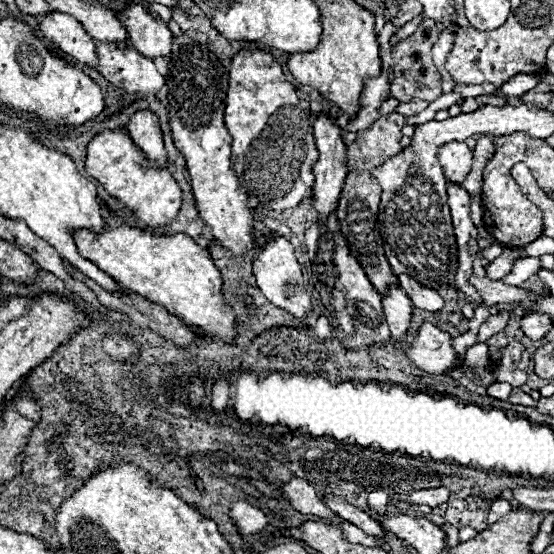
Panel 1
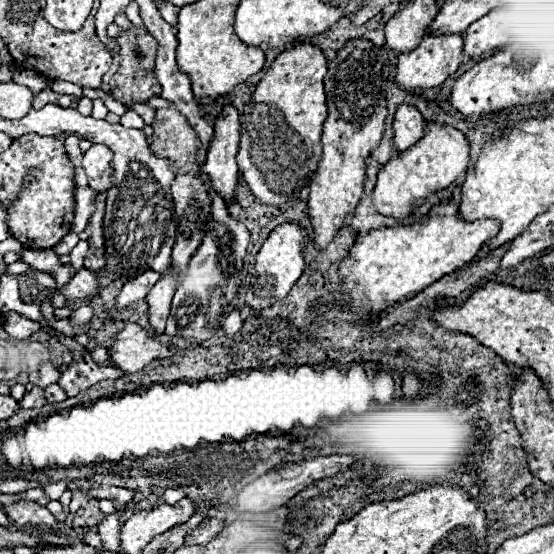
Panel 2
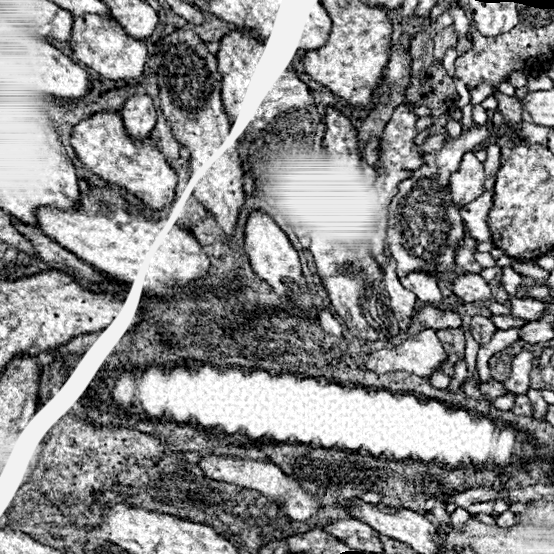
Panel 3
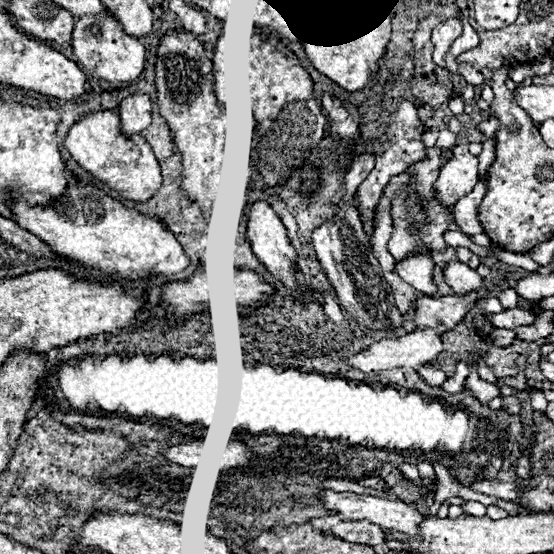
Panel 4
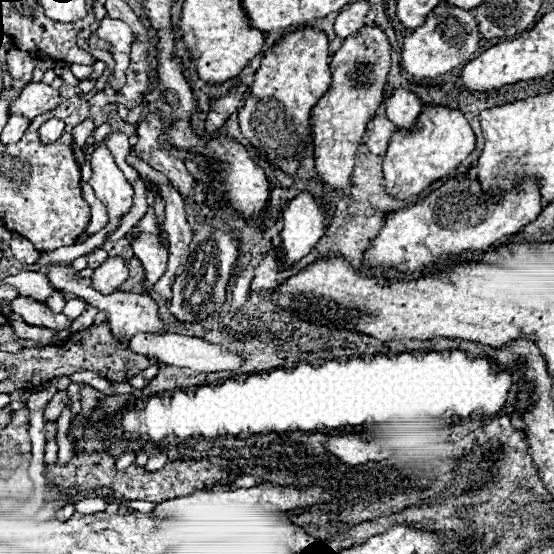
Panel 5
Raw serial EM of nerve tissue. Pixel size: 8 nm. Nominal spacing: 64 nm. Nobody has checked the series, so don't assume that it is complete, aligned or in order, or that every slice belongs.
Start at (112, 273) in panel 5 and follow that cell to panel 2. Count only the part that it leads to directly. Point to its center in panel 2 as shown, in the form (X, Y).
(87, 283)

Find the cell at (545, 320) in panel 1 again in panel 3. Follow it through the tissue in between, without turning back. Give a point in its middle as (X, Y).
(542, 330)

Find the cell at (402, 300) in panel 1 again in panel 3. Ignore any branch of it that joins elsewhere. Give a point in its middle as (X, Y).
(403, 302)

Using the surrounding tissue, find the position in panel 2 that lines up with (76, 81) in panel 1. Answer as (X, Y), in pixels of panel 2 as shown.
(477, 81)

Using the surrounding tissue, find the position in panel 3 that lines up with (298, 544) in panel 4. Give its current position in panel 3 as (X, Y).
(300, 551)

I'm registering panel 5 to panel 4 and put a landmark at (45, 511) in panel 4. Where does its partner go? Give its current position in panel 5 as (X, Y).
(489, 513)

